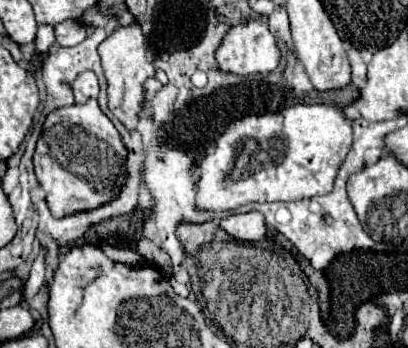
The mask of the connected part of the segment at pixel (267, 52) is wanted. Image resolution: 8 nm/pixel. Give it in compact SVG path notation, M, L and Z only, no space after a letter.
M243 20L227 30L225 38L221 40L219 48L215 50L215 60L217 60L219 70L231 72L231 74L239 74L239 76L269 74L279 66L281 50L277 48L277 40L269 32L267 24L263 24L259 20Z

